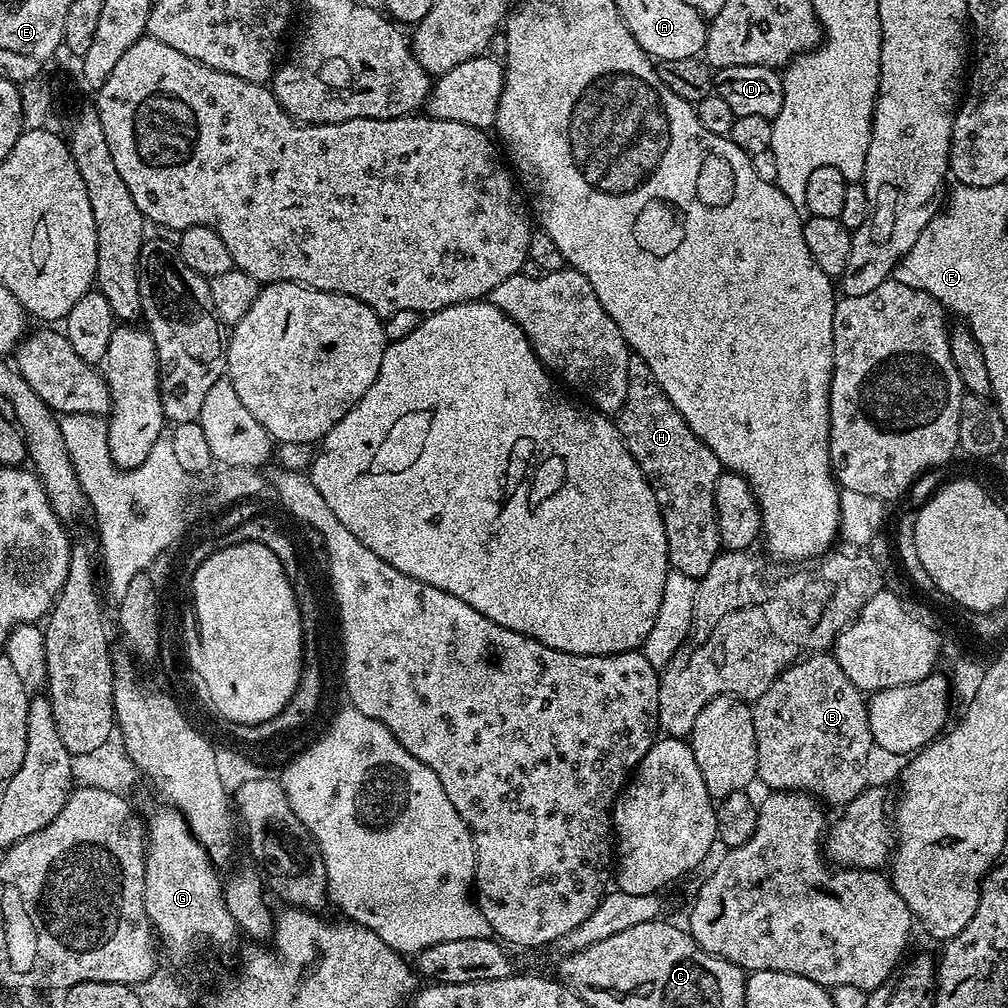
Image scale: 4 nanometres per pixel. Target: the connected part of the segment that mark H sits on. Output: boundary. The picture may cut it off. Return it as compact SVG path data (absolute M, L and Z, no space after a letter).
M634 354L628 357L626 402L614 423L626 450L638 462L650 490L654 490L666 530L669 565L699 582L722 551L714 506L714 486L722 471L719 458L686 426L686 418L674 410L674 402L666 398L650 366Z

